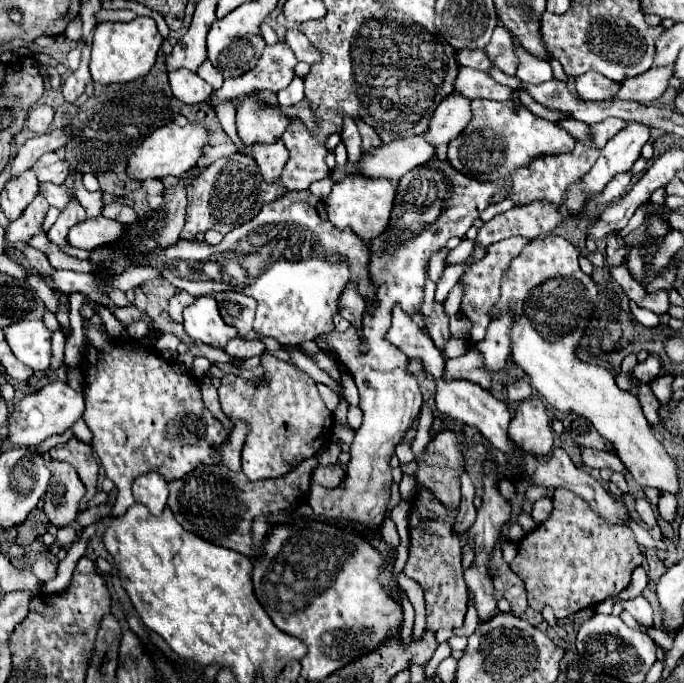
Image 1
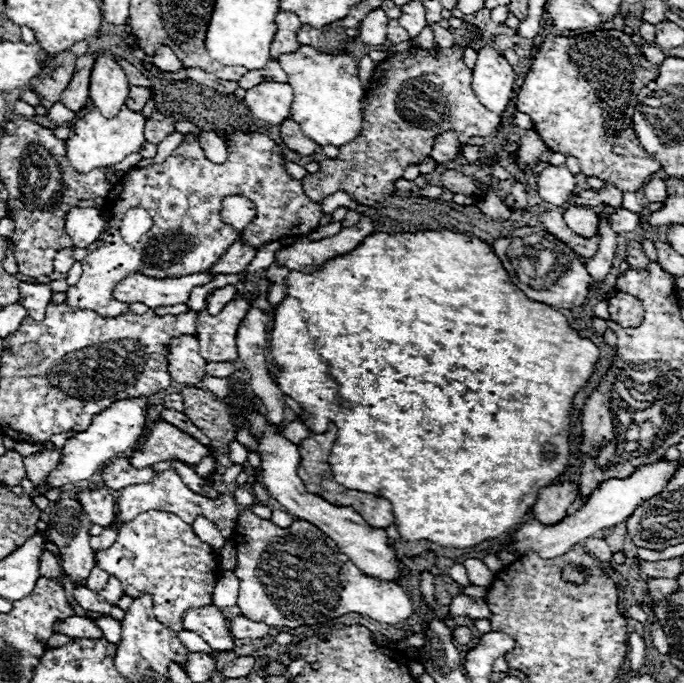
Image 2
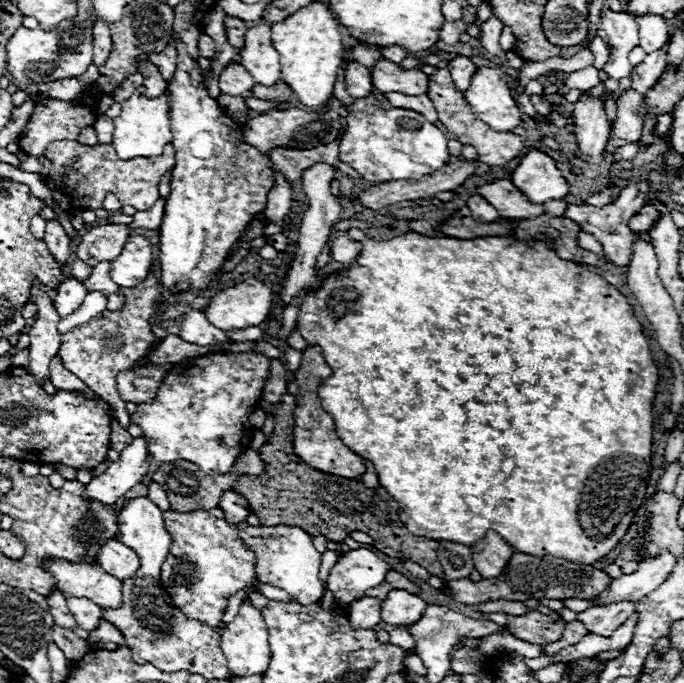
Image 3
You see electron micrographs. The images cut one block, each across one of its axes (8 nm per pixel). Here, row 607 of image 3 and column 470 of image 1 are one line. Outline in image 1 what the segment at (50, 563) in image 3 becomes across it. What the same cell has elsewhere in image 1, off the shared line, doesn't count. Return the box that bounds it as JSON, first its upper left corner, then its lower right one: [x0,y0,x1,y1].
[426,92,472,160]

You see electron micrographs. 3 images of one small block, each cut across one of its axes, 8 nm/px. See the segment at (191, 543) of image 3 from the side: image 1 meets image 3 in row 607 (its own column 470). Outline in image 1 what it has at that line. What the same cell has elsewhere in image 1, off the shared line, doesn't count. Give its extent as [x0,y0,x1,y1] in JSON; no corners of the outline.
[308,160,500,528]

